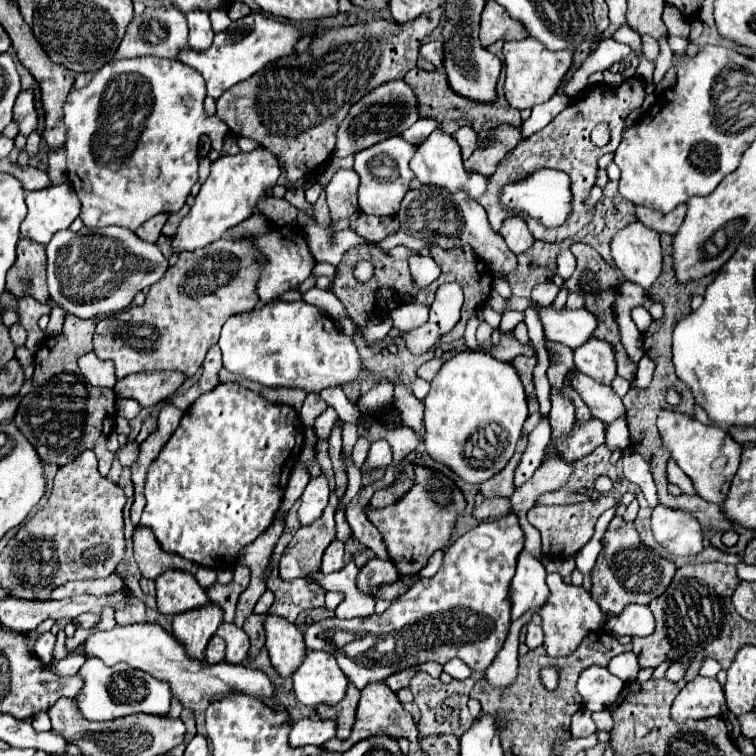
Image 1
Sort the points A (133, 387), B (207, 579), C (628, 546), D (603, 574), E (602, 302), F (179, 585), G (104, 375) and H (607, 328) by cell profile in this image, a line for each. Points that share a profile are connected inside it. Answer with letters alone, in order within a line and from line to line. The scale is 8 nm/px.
A
B
C D
E H
F
G

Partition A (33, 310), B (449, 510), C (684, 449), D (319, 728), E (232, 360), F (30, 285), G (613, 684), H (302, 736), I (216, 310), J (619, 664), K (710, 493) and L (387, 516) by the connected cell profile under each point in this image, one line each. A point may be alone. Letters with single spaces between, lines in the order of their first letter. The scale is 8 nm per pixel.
A
B L
C K
D H
E
F
G
I
J

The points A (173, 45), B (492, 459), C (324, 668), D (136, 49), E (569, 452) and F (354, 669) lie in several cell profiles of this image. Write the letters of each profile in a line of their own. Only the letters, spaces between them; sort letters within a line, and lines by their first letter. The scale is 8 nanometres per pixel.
A D
B
C
E
F

